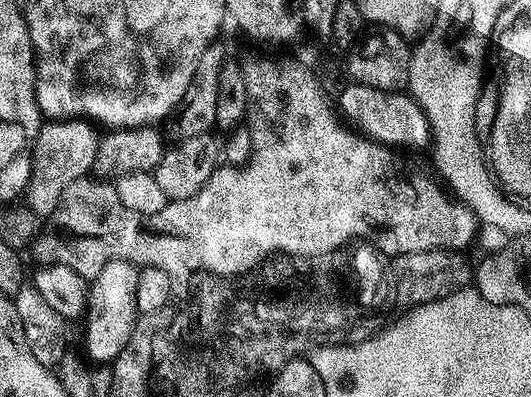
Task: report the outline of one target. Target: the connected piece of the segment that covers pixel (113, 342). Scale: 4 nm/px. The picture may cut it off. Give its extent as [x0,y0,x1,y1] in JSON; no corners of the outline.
[84,260,140,362]

